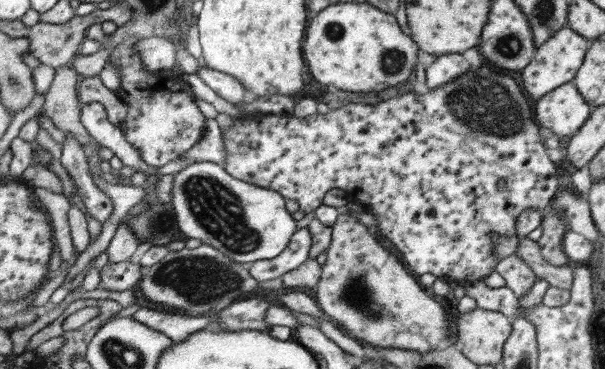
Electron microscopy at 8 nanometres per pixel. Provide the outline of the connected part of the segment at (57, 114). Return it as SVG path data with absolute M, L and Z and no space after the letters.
M68 65L54 70L54 78L43 97L42 113L60 131L67 131L79 143L88 145L91 137L80 124L76 100L76 71Z

